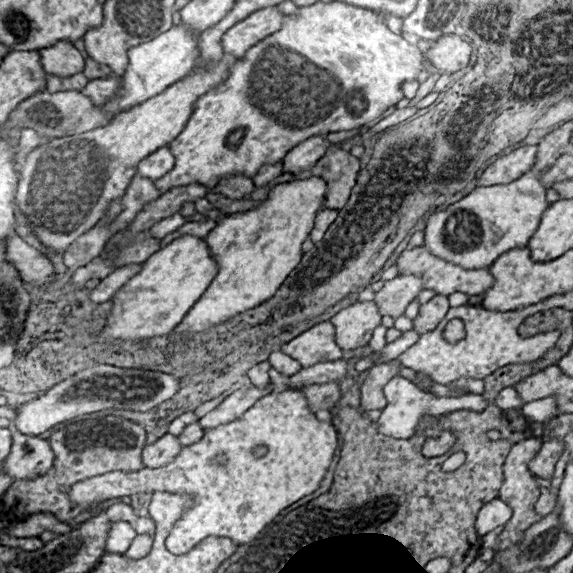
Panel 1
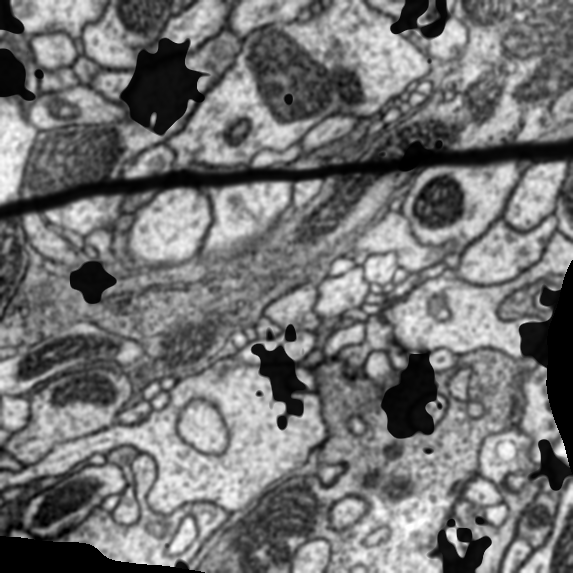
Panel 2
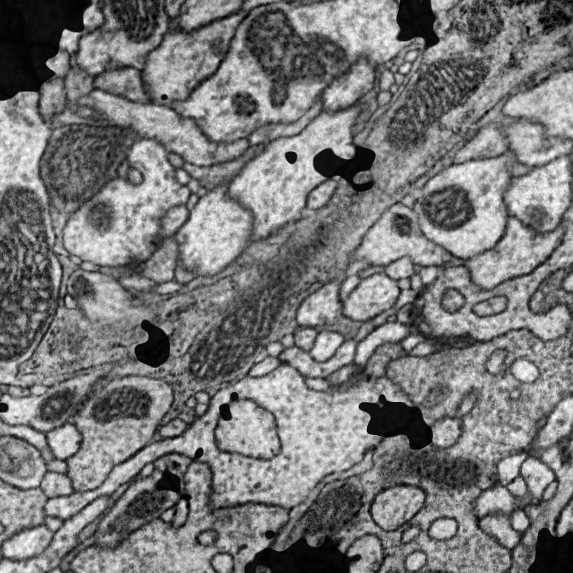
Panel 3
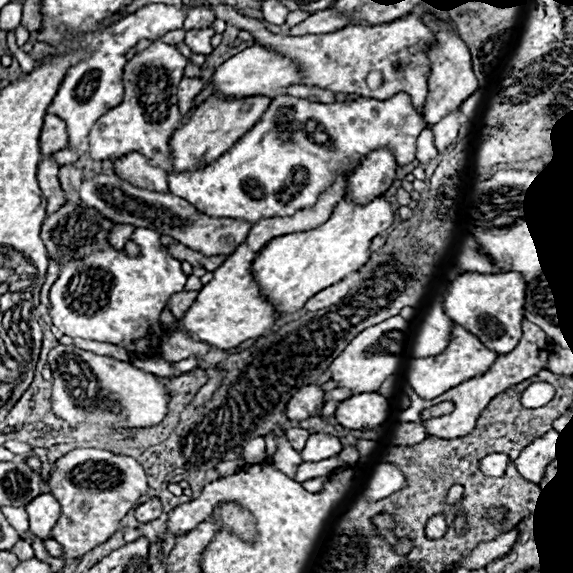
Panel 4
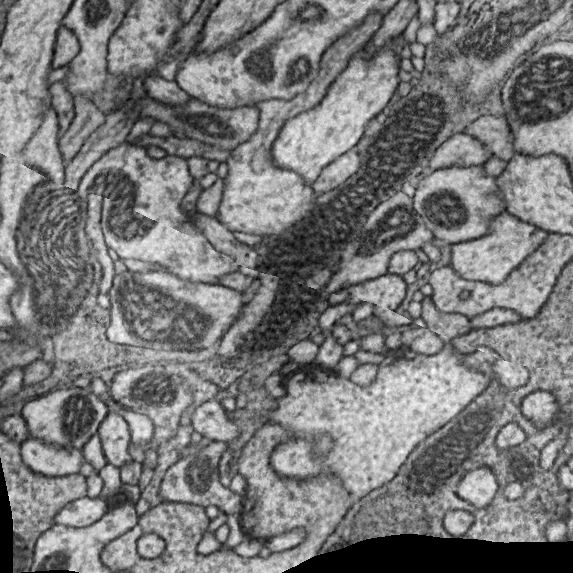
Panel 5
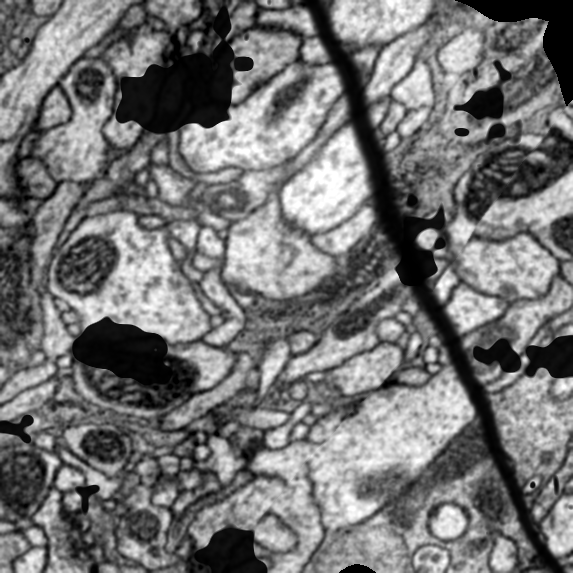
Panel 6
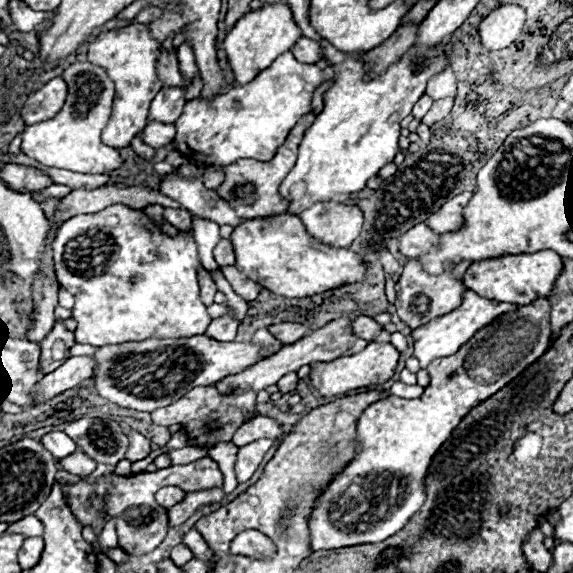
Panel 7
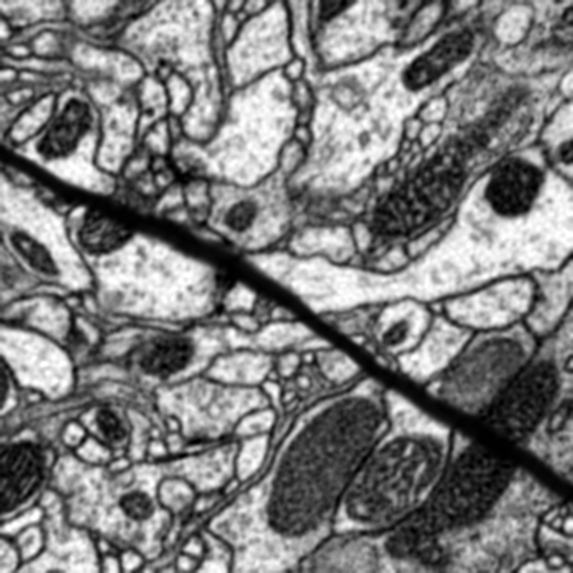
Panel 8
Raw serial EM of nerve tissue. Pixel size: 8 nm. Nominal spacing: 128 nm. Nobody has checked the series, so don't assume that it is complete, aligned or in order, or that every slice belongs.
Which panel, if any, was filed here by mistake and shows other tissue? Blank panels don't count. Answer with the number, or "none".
none

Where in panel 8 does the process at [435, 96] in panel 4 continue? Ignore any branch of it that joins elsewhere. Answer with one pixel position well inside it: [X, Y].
[433, 112]

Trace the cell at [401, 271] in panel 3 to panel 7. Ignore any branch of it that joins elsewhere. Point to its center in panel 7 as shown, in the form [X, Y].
[366, 328]

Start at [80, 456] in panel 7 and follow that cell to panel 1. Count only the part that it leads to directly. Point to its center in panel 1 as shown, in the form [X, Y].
[31, 457]

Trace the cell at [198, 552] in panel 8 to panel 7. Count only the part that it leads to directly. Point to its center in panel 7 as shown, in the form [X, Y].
[180, 554]

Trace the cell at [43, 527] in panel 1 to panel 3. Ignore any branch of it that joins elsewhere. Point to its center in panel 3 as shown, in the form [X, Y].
[55, 485]

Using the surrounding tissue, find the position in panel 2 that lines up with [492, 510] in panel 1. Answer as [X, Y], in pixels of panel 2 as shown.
[473, 486]

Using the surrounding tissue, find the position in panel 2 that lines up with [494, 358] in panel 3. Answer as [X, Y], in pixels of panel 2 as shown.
[458, 375]

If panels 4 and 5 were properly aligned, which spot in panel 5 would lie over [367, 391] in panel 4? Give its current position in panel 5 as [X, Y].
[388, 267]

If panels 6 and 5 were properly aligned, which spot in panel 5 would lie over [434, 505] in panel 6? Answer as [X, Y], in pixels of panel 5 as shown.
[457, 468]

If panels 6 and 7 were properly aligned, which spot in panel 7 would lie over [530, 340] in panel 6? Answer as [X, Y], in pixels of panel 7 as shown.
[541, 343]

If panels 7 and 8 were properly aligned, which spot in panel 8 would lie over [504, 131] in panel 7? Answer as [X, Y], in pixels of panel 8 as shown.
[497, 143]

